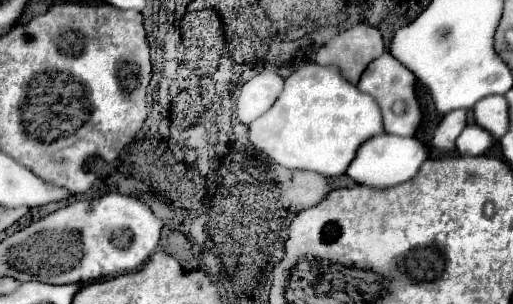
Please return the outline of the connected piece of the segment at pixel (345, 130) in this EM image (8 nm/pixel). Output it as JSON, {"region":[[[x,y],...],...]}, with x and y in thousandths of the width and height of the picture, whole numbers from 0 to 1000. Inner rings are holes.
{"region":[[[596,207],[558,253],[554,299],[526,365],[487,411],[487,464],[558,556],[596,556],[639,582],[671,576],[694,497],[717,457],[745,444],[737,339],[674,266],[659,220]]]}

